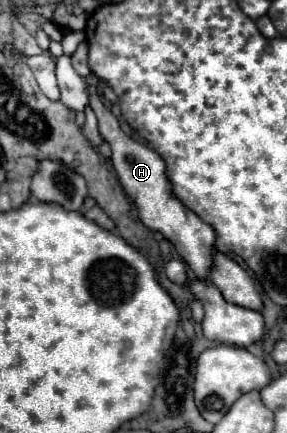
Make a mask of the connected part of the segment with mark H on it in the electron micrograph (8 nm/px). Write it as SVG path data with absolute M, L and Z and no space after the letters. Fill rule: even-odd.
M87 85L87 95L89 95L89 105L91 105L91 109L95 111L95 115L99 119L99 133L111 145L111 151L113 151L111 163L117 171L117 177L119 177L123 189L135 201L135 205L139 209L141 223L147 225L149 229L155 229L155 231L163 233L175 245L177 253L189 265L197 278L208 278L213 265L213 251L215 251L215 231L213 231L213 227L203 223L193 211L187 211L187 207L183 207L183 203L179 203L179 199L175 199L171 195L171 185L165 177L163 159L153 149L149 149L147 145L143 145L139 141L133 141L131 137L127 137L121 131L113 113L107 107L103 107L101 97L97 95L97 89Z

